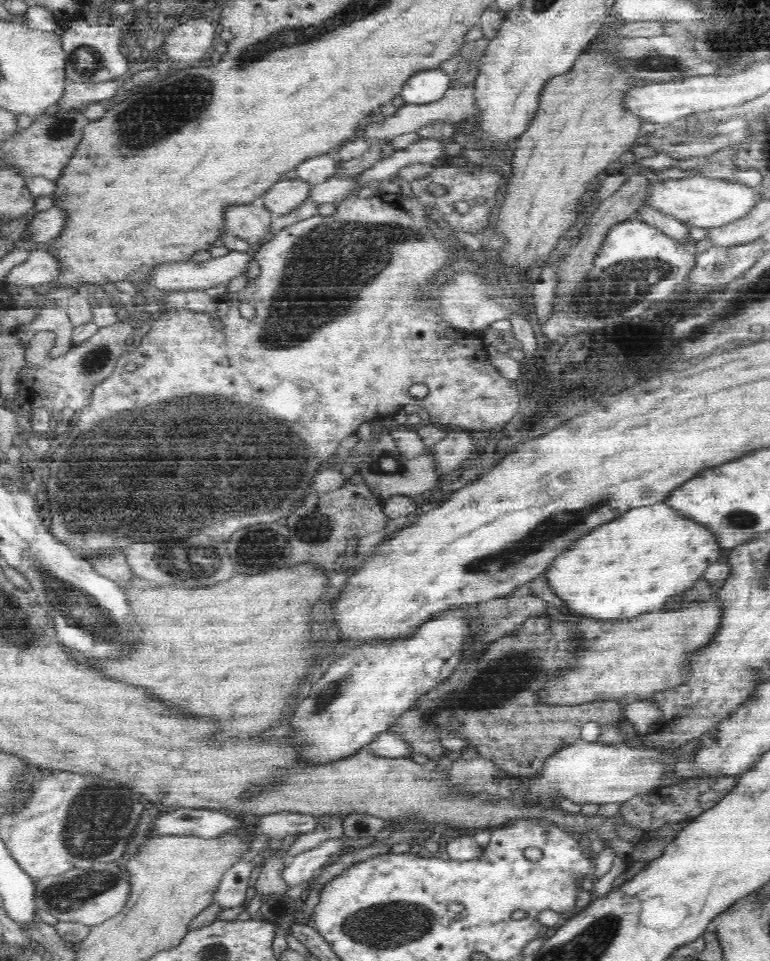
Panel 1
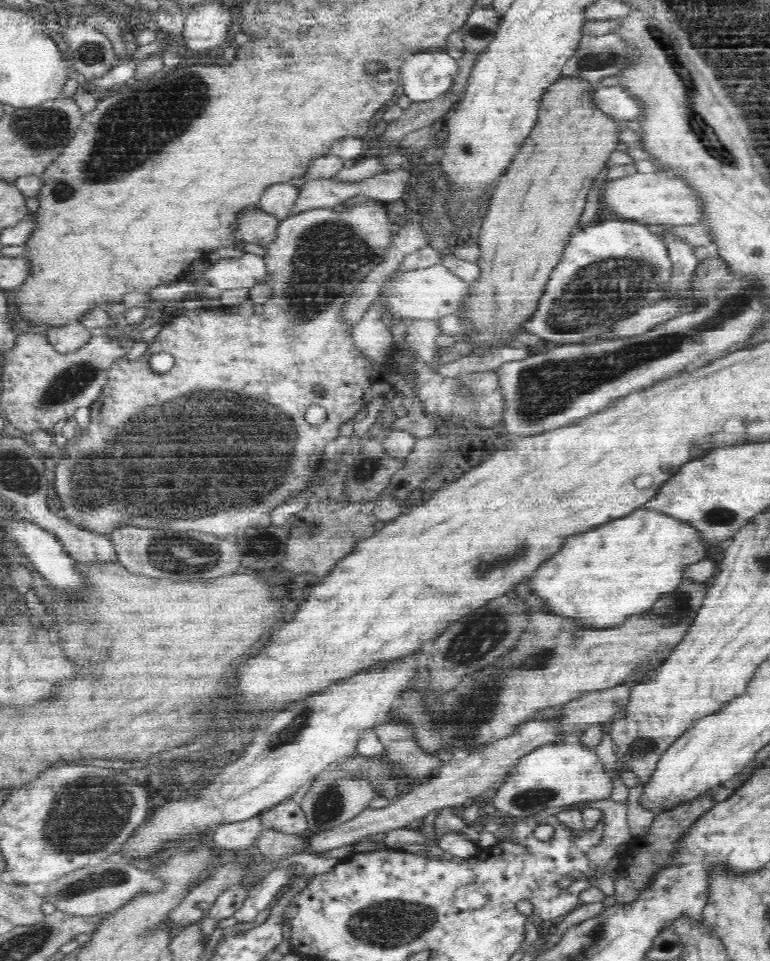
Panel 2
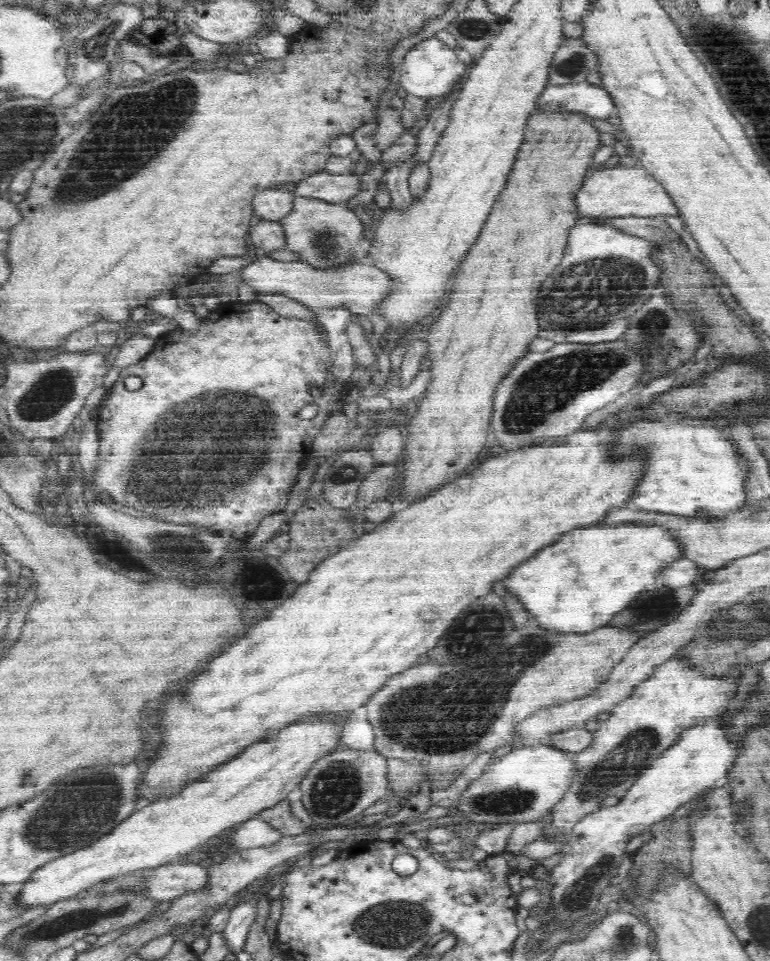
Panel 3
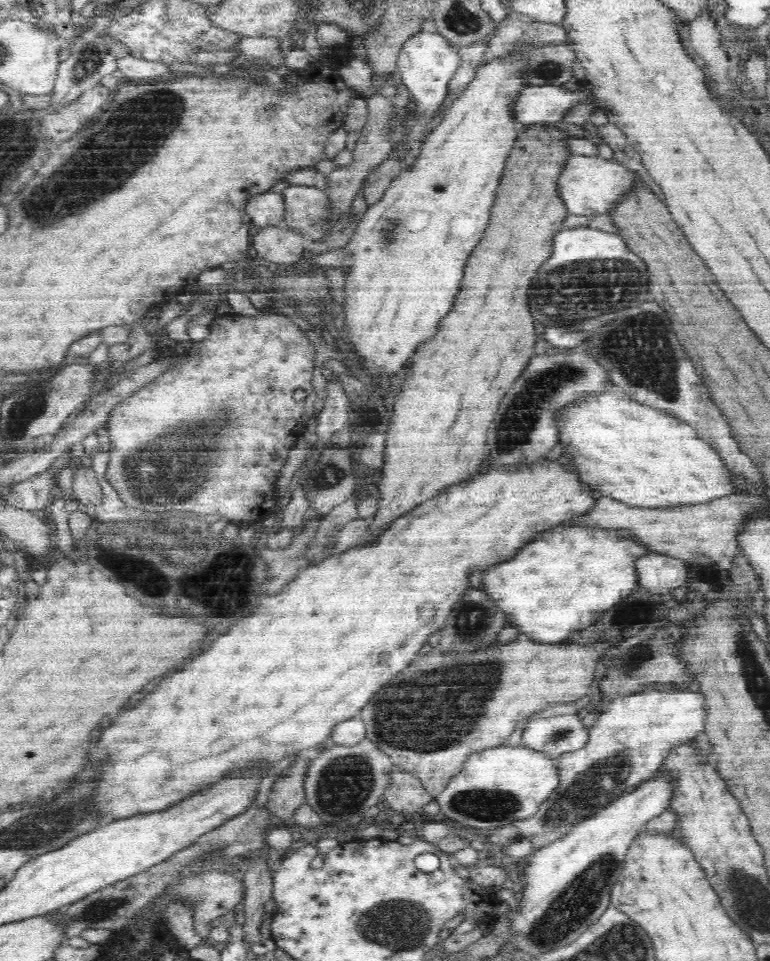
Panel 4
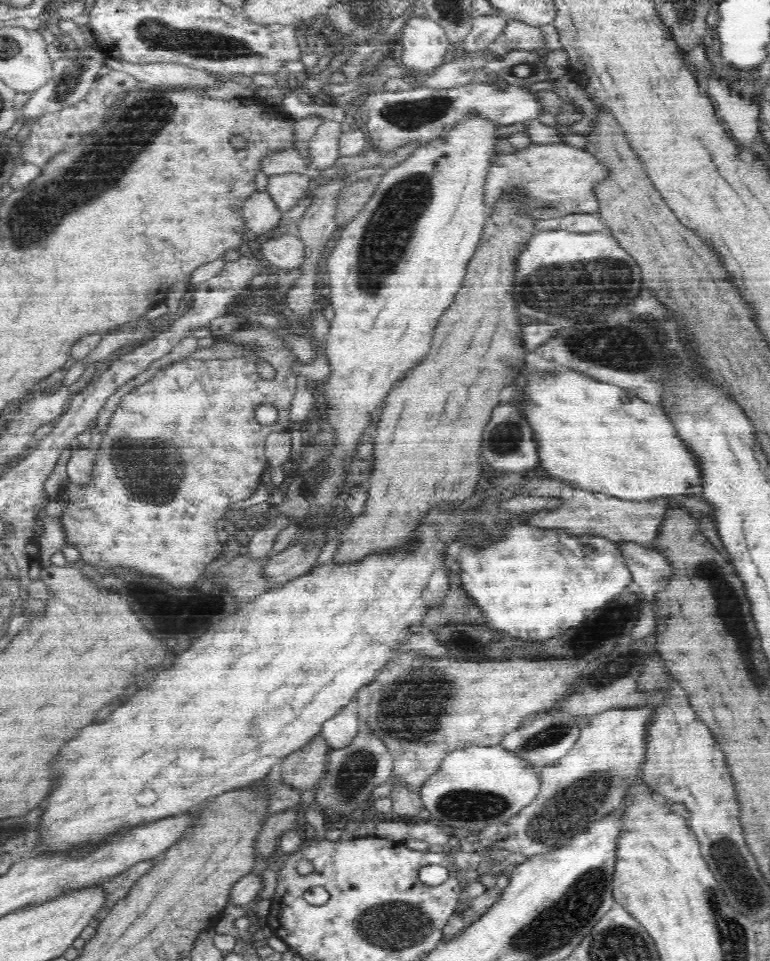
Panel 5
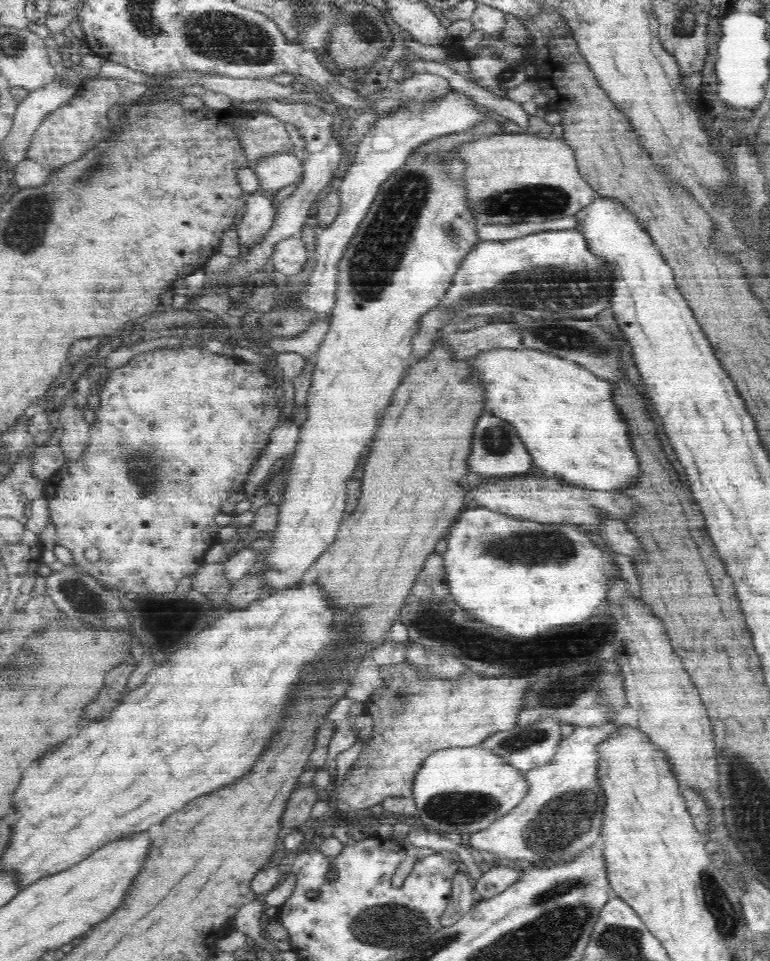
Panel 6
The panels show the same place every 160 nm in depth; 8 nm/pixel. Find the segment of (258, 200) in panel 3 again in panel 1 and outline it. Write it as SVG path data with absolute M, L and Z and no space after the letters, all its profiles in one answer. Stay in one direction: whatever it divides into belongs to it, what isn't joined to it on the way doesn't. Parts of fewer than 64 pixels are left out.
M291 176L274 183L259 203L274 216L293 212L309 198L308 183Z

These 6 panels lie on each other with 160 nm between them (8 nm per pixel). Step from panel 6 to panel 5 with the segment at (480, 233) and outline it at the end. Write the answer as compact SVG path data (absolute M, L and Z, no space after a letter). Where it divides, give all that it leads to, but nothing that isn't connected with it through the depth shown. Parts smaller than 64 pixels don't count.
M578 213L550 220L536 220L534 229L537 231L564 229L578 234L607 231L605 223L596 213Z

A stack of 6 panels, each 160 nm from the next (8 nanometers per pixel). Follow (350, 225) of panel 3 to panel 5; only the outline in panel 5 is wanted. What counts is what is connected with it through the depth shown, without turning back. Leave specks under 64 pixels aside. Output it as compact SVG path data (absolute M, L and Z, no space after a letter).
M284 172L268 175L266 192L282 211L291 210L301 199L305 191L312 186L310 173Z

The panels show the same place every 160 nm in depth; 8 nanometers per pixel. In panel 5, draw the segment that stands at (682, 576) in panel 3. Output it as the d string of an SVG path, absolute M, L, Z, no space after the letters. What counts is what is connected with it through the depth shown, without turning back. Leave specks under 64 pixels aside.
M614 540L612 543L624 556L632 580L640 584L644 600L654 606L656 588L664 588L664 580L668 580L666 560L658 552L650 550L648 545L638 544L632 540Z

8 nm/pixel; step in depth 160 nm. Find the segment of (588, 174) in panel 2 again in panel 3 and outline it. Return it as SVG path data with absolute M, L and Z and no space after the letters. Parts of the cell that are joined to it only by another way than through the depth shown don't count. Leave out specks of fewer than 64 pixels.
M531 114L524 130L508 184L500 192L474 248L456 272L458 278L450 302L436 322L425 328L423 340L428 350L424 357L428 358L430 382L424 396L418 400L416 412L406 424L406 434L410 438L404 440L402 476L396 476L396 480L400 478L396 485L402 490L400 496L404 502L422 500L430 490L446 484L450 478L458 478L478 460L490 434L490 414L494 414L496 390L500 382L506 380L506 374L531 351L532 341L538 336L536 294L540 282L560 262L568 230L580 217L572 204L572 188L580 184L580 176L586 172L586 166L600 144L600 133L587 117L566 114Z

